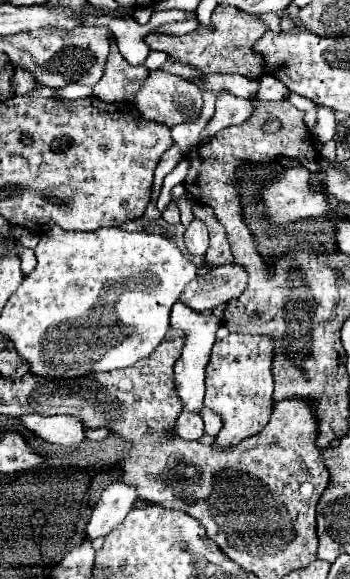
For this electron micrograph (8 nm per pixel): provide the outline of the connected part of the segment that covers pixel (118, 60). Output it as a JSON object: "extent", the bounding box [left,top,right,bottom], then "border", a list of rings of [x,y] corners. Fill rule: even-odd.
{"extent":[93,38,149,102],"border":[[[111,38],[109,56],[105,62],[105,70],[101,80],[93,88],[93,96],[103,102],[123,102],[125,100],[125,80],[141,82],[149,72],[141,66],[131,66],[119,52],[115,38]]]}

